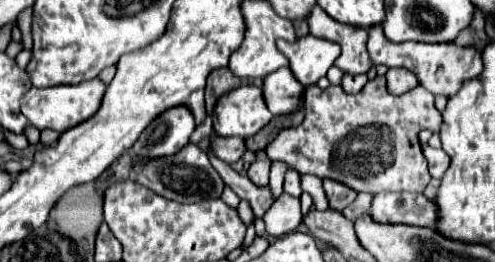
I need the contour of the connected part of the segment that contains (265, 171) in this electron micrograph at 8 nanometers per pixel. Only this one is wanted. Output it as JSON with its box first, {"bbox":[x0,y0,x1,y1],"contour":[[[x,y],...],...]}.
{"bbox":[247,148,271,186],"contour":[[[265,148],[257,150],[255,156],[257,156],[257,160],[249,166],[247,176],[249,176],[257,186],[265,186],[265,184],[269,182],[269,166],[271,166],[271,162],[269,162],[269,156],[265,154]]]}

